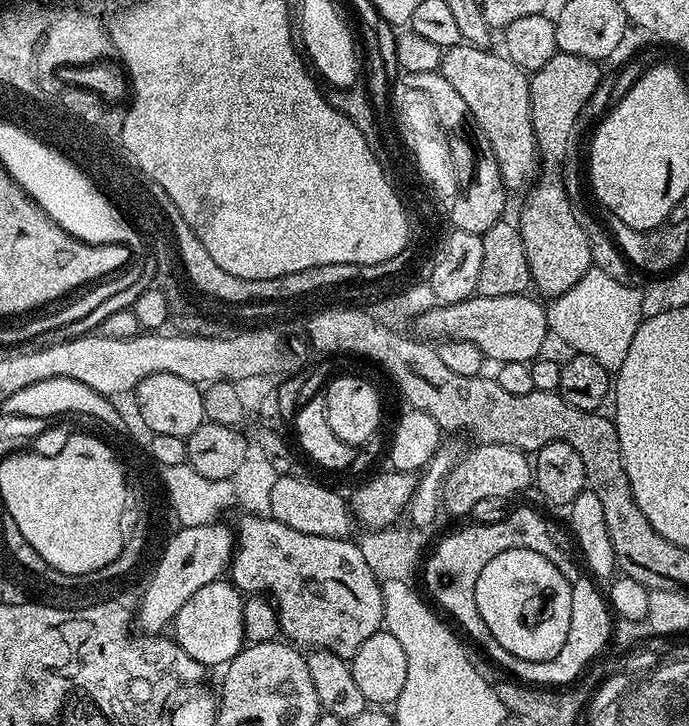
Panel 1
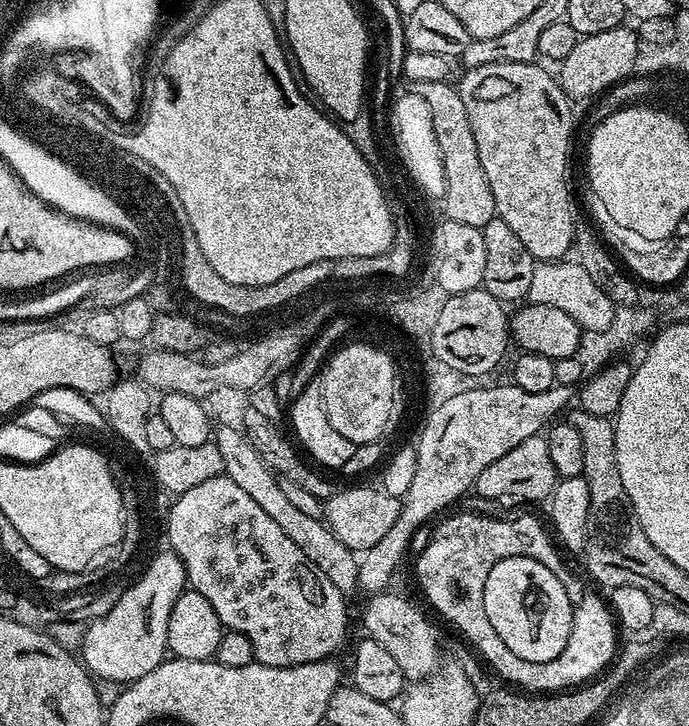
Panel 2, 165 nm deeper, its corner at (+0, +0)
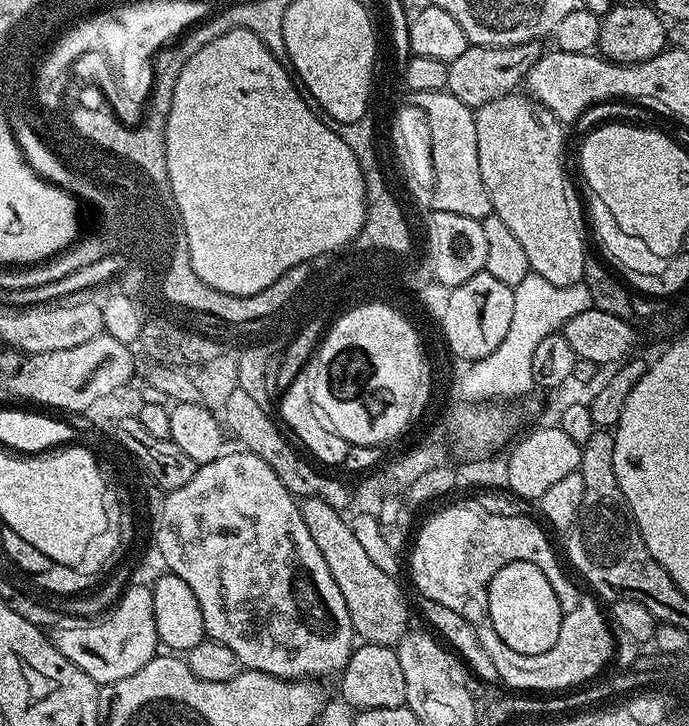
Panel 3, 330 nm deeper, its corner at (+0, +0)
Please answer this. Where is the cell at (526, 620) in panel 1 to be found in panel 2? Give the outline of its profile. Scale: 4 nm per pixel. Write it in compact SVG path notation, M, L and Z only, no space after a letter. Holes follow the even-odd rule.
M525 556L502 558L486 578L484 609L498 638L526 662L550 662L566 650L574 623L574 606L566 598L561 577L542 566L542 562Z

